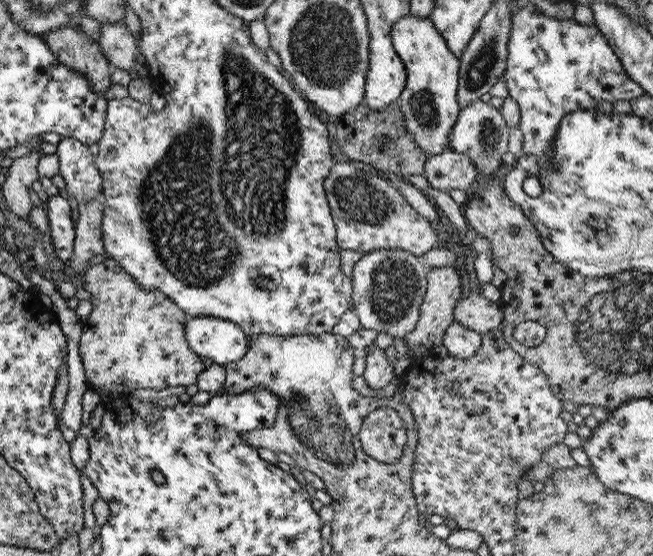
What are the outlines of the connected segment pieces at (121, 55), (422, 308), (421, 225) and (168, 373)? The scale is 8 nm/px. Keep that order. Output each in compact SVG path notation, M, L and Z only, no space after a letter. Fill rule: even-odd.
M122 22L100 23L98 46L111 69L127 72L133 68L137 46Z
M433 267L426 271L426 289L422 303L419 305L419 318L415 328L409 331L404 338L404 344L407 351L412 352L412 358L423 356L434 346L442 344L443 333L454 322L453 307L461 298L461 293L459 275L455 273L455 268Z
M335 162L323 180L322 188L336 228L335 240L339 250L364 254L372 250L398 248L421 257L436 247L437 236L432 224L394 186L389 186L385 177Z
M107 256L102 262L87 268L80 280L83 288L93 297L92 309L85 322L89 328L101 334L80 336L78 355L82 362L84 376L94 389L111 394L127 394L135 388L161 390L168 386L189 386L196 384L197 375L205 368L202 358L187 344L183 329L189 318L177 305L151 288L141 288L134 278L127 274L118 262Z

